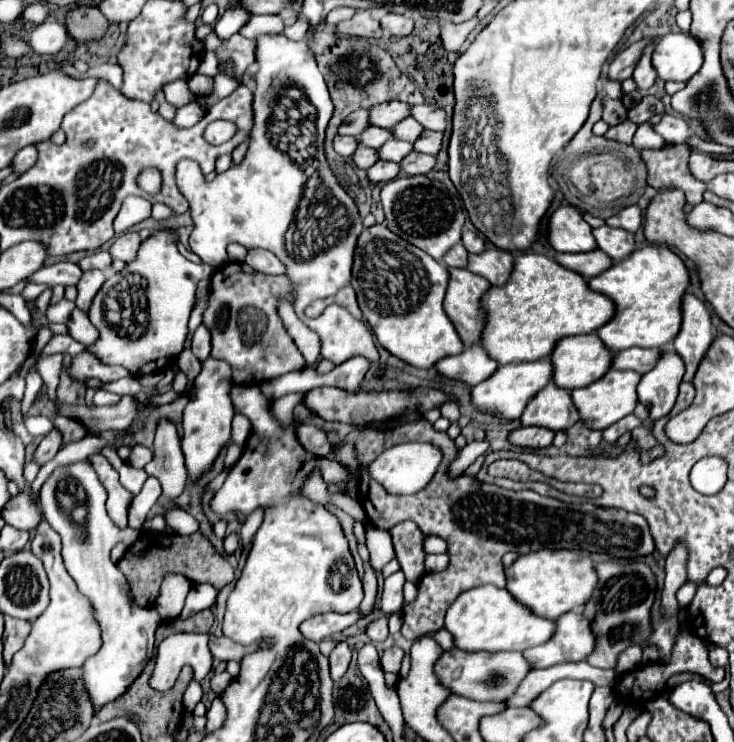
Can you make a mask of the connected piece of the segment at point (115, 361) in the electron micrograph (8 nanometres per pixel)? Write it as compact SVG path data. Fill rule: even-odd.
M160 230L142 242L138 258L114 276L110 276L94 296L88 318L98 328L98 340L86 348L102 364L124 366L132 376L162 372L182 352L188 334L188 318L194 308L194 292L200 280L210 278L214 268L208 264L192 264L176 248L178 234L174 230ZM108 320L120 320L126 334L120 336L110 328ZM130 332L142 332L132 340Z

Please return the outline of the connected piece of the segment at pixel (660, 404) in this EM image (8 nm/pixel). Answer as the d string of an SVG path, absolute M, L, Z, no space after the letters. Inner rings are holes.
M676 352L662 354L662 362L642 376L638 386L638 398L648 408L650 418L658 420L670 414L678 398L678 386L684 376L682 358Z

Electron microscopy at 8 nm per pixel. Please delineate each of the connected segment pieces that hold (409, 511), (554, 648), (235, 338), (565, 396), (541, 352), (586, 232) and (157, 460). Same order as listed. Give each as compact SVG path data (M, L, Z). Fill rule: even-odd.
M424 418L412 424L402 426L402 438L400 438L400 426L398 428L386 428L386 430L378 430L378 428L358 428L354 432L348 434L348 440L356 442L356 450L358 456L362 456L362 462L372 462L378 454L382 454L384 450L400 444L402 442L430 442L436 446L442 446L442 452L446 454L446 460L442 462L442 470L438 472L438 478L434 478L434 482L430 486L426 486L426 490L414 494L414 496L394 496L390 492L386 492L378 482L374 482L370 476L362 476L360 478L360 504L364 506L368 520L380 528L380 530L390 530L392 526L398 524L398 520L412 520L418 524L418 528L424 534L432 534L432 536L440 536L448 542L448 556L450 556L450 566L444 572L428 572L422 576L420 584L418 584L418 598L408 604L404 608L404 626L402 626L402 634L408 640L418 640L420 636L426 634L434 634L444 626L444 614L448 610L448 606L464 592L482 584L494 584L494 586L506 586L506 574L504 574L504 566L500 564L502 556L506 552L518 552L518 554L528 554L534 550L542 550L542 548L582 548L586 552L610 552L618 558L636 558L636 556L646 556L654 552L654 538L650 536L648 530L648 522L644 516L634 514L634 512L626 512L626 510L618 510L618 508L600 508L596 504L566 504L558 498L550 498L550 496L542 496L534 490L506 490L500 486L492 486L492 484L482 484L476 478L470 478L466 474L450 478L448 468L452 464L452 460L458 454L458 448L454 444L454 440L446 434L446 432L438 432L432 428L430 422L426 422Z
M566 612L556 622L558 634L552 642L524 652L534 668L548 668L560 662L580 662L586 660L596 648L596 636L582 612Z
M230 262L216 268L210 280L210 306L204 312L204 324L212 332L212 356L230 362L236 370L234 384L264 382L306 366L278 316L280 300L294 300L290 278L266 276L244 262Z
M548 384L540 394L530 400L520 422L524 426L544 426L550 430L568 430L578 422L580 414L572 402L570 390Z
M544 254L518 256L510 282L502 288L490 288L482 304L488 312L482 348L500 364L546 358L560 338L596 332L616 314L616 306L608 296L590 290L578 272L560 266Z
M562 206L552 214L548 240L558 252L590 252L598 248L592 226L574 206Z
M162 420L156 432L156 452L152 462L146 464L146 474L156 476L162 484L162 494L168 498L176 498L182 494L186 486L186 466L184 454L180 450L180 438L176 434L174 424Z

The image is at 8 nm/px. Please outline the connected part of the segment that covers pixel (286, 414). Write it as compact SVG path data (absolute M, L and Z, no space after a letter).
M298 392L298 394L288 394L288 396L282 396L274 402L274 414L278 416L280 422L284 424L290 424L292 422L292 410L296 404L300 404L304 400L304 394Z

